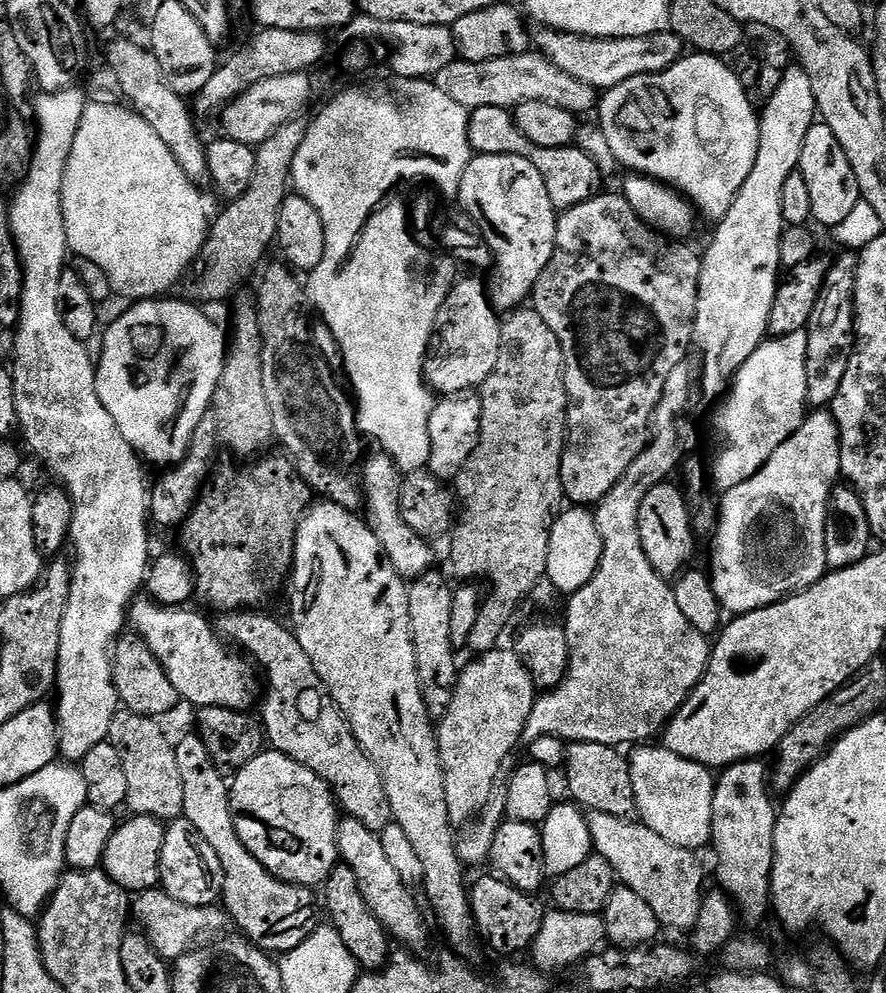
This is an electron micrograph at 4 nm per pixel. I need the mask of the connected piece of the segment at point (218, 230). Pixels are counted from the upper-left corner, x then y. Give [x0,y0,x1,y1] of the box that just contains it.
[188,118,309,306]

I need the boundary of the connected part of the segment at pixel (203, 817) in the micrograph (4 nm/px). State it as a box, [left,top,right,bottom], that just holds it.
[174,735,318,950]

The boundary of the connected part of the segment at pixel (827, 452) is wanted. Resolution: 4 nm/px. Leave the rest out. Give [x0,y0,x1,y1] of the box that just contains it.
[710,410,841,614]

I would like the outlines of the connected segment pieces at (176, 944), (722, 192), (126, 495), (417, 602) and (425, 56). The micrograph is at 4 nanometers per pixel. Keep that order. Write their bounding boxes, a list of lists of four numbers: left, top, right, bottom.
[[130,886,230,962],[598,54,758,242],[9,86,150,762],[406,574,458,718],[336,13,457,79]]

